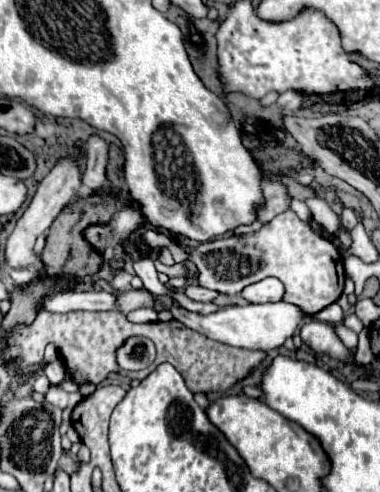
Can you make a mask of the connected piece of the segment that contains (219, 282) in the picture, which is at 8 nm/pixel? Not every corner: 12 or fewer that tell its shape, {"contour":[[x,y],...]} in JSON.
{"contour":[[279,213],[249,235],[191,253],[157,229],[147,247],[193,261],[197,283],[225,295],[277,277],[313,315],[343,293],[337,247]]}

